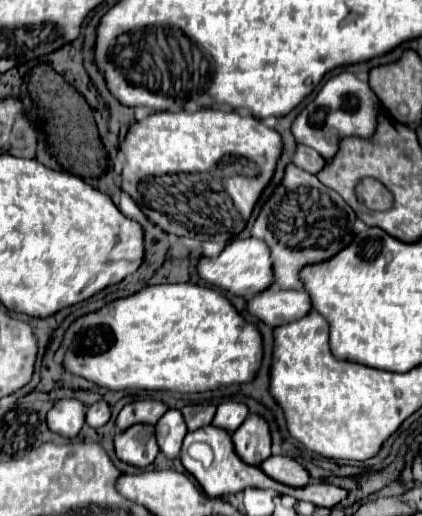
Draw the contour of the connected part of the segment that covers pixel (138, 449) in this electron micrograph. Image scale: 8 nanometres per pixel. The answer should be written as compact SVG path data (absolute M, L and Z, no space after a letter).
M138 423L124 431L118 431L114 445L116 445L118 459L132 463L136 467L150 465L158 455L154 425Z

